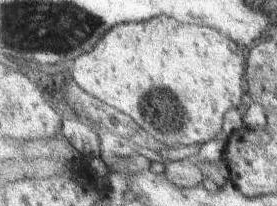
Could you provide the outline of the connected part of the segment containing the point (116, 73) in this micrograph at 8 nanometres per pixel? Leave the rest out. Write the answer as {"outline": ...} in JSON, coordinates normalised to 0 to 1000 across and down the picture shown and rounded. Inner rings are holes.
{"outline":[[[556,83],[527,107],[412,126],[347,218],[339,243],[300,262],[267,296],[256,369],[303,442],[379,495],[397,519],[404,515],[469,558],[505,612],[538,636],[545,655],[614,684],[643,680],[653,689],[653,709],[671,709],[686,699],[729,699],[805,660],[805,602],[816,549],[834,524],[863,524],[874,510],[874,466],[884,461],[881,364],[888,350],[895,350],[895,286],[888,286],[881,243],[866,233],[866,218],[852,199],[801,165],[801,155],[722,121],[668,121],[614,83]]]}

